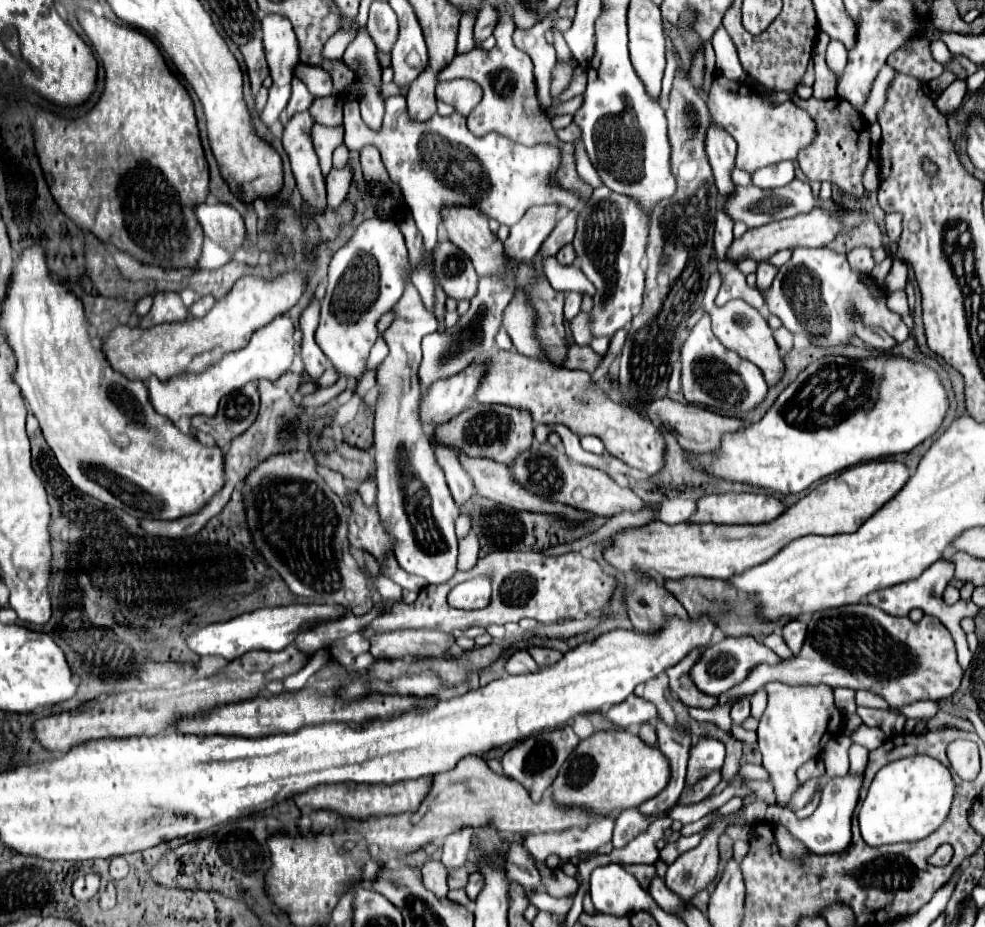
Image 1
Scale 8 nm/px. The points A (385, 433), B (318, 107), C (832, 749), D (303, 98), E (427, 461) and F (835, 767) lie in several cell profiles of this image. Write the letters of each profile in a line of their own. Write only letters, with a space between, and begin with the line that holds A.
A E
B
C F
D

